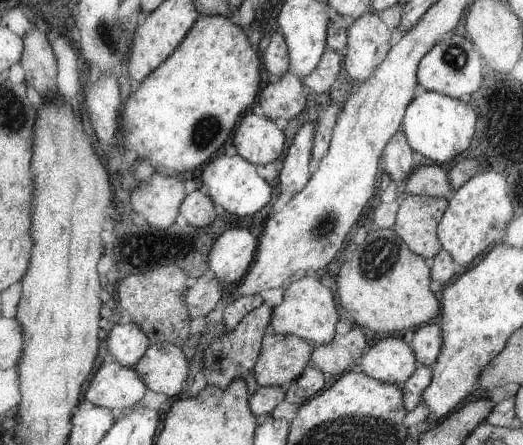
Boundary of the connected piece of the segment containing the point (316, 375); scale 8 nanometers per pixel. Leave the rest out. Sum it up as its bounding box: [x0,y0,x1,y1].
[286,365,324,406]

